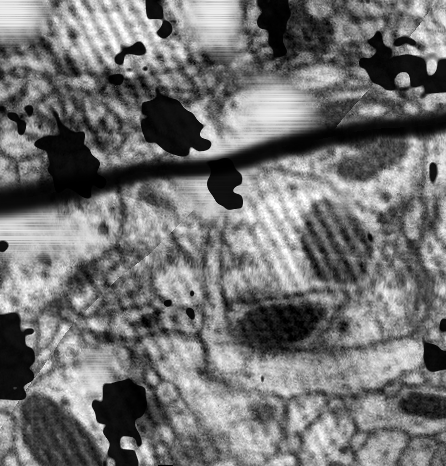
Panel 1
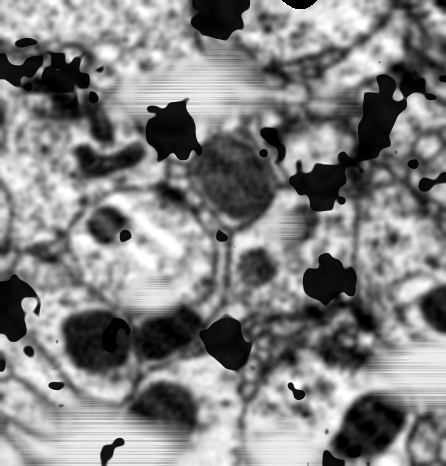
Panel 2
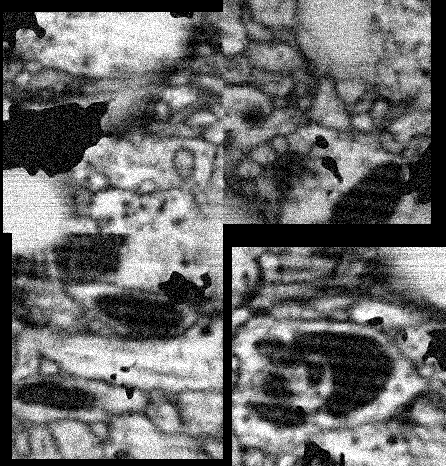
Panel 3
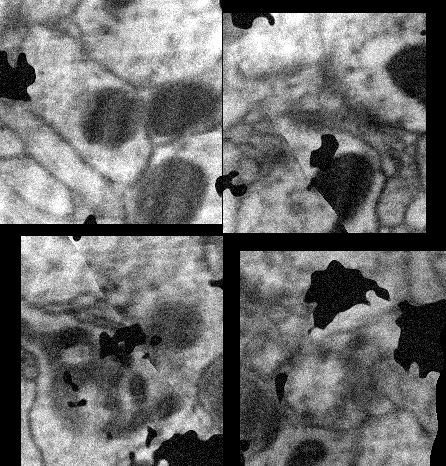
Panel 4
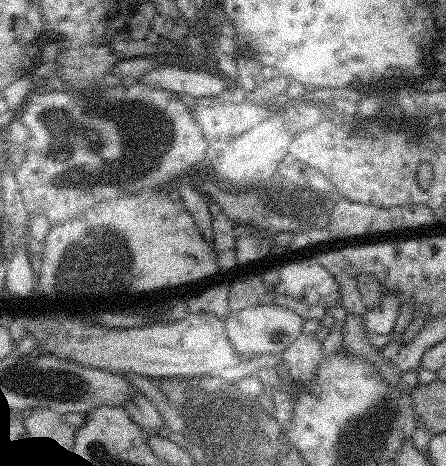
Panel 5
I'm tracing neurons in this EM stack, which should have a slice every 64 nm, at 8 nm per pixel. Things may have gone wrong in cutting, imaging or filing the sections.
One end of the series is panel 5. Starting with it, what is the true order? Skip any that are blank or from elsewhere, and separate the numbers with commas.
5, 3, 1, 4, 2

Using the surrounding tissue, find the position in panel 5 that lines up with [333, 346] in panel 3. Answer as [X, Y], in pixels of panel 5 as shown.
[117, 112]

